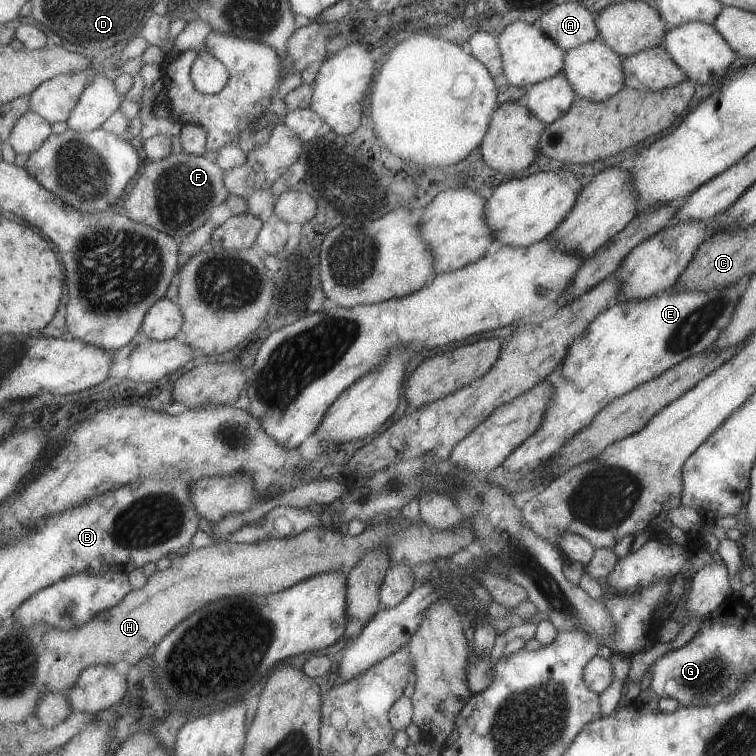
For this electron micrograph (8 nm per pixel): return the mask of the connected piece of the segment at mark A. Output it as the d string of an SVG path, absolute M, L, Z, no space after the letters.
M578 2L552 8L541 17L538 26L566 51L599 39L593 14Z

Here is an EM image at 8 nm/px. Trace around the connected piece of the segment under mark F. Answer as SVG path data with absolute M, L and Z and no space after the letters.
M173 153L144 166L143 173L135 180L120 207L127 208L129 216L141 224L155 226L173 238L186 238L201 228L213 210L229 198L228 186L223 181L225 169L226 164L209 155Z

